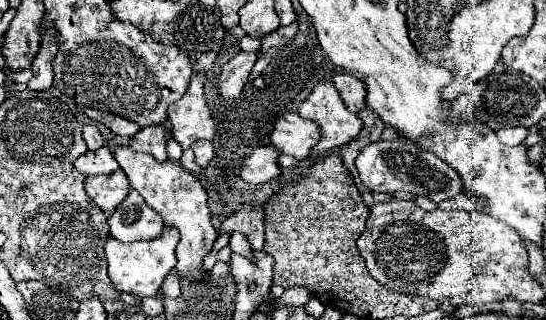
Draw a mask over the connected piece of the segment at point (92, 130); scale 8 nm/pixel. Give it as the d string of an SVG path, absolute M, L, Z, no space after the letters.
M95 124L83 126L83 140L87 142L89 150L97 150L97 148L101 148L105 144L105 140L101 138L101 134L99 134L99 130L97 130Z

